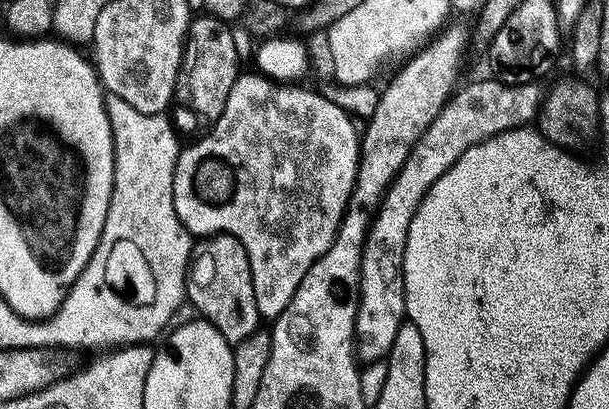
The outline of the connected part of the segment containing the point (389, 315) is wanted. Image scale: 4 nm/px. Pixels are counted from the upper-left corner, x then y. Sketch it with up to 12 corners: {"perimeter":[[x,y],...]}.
{"perimeter":[[542,84],[462,86],[369,226],[355,346],[388,360],[427,193],[489,139],[538,122]]}

